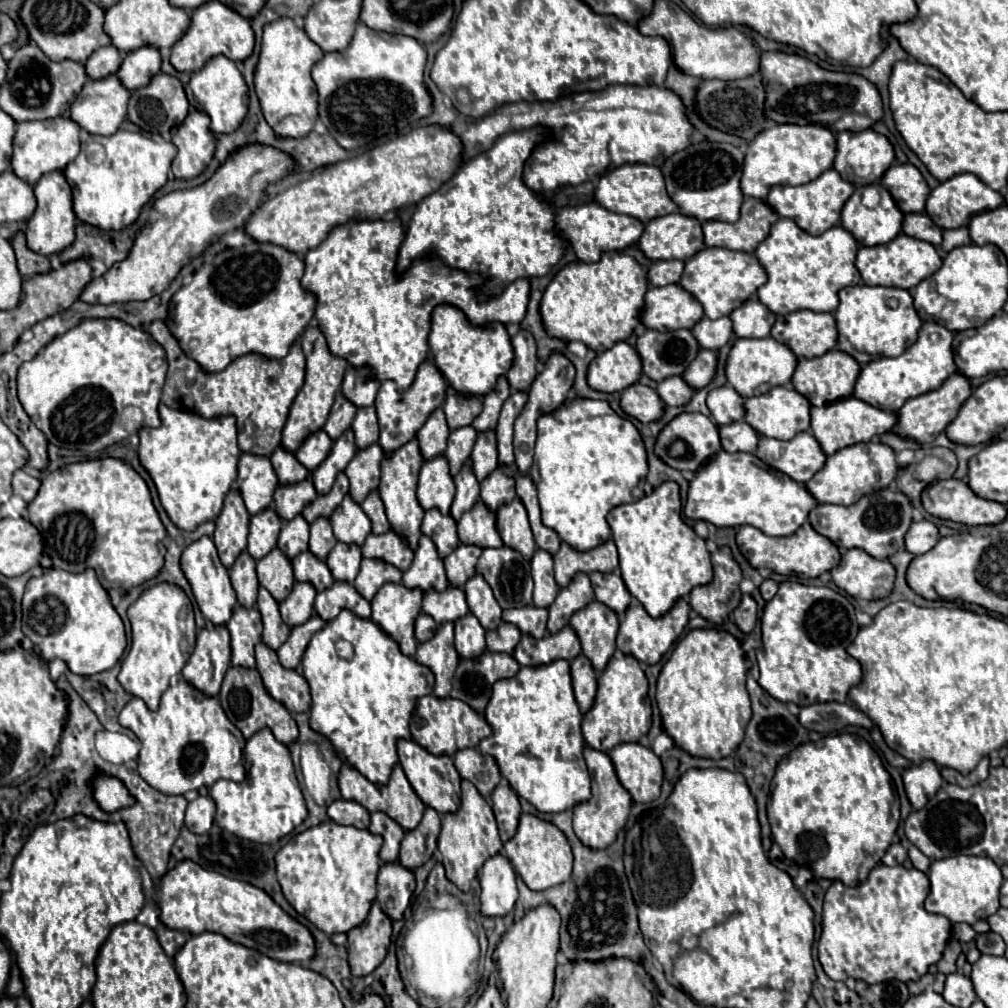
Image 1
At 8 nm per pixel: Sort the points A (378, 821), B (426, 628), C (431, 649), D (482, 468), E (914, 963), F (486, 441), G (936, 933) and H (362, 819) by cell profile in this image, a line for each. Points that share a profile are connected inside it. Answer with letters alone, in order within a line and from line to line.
A
B
C
D F
E G
H

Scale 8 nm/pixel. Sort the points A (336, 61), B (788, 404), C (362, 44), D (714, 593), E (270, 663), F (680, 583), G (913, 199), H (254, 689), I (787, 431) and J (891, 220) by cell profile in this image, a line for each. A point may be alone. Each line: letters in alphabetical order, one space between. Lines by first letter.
A C
B I
D
E
F
G
H
J

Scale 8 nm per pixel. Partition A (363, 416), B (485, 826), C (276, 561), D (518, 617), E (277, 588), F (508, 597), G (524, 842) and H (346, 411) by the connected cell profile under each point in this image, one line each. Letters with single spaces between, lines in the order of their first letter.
A
B
C E
D
F
G
H

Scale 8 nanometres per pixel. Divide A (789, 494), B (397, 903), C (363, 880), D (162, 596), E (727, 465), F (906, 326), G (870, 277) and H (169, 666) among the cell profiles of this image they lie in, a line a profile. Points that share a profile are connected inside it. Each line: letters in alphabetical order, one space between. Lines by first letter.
A E
B
C
D H
F
G

